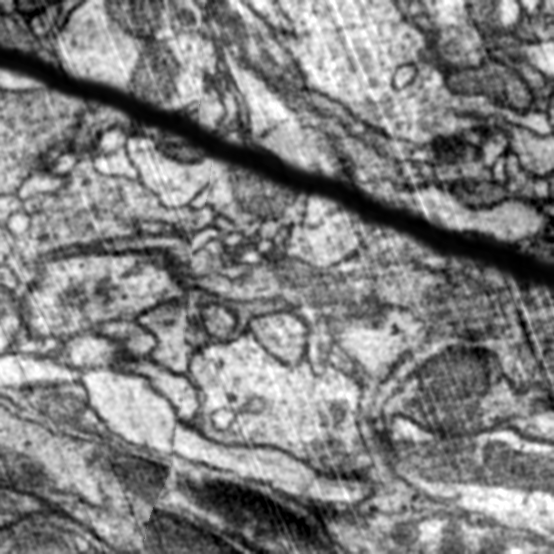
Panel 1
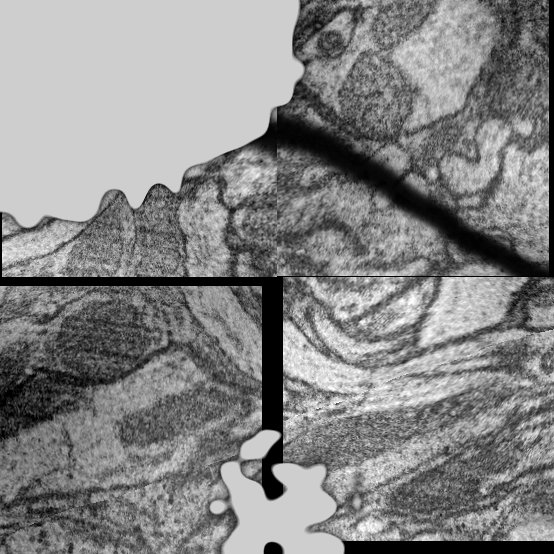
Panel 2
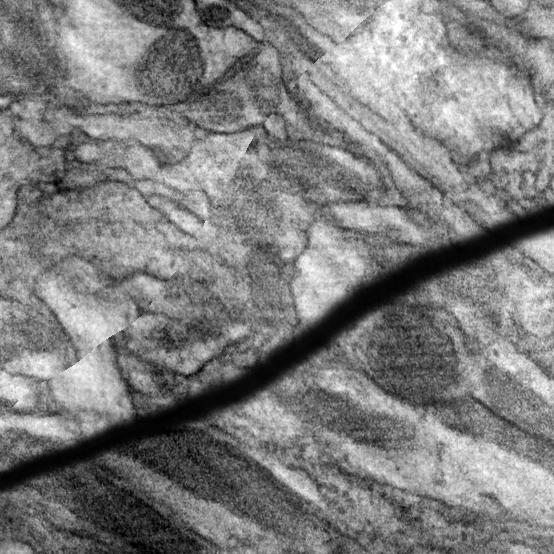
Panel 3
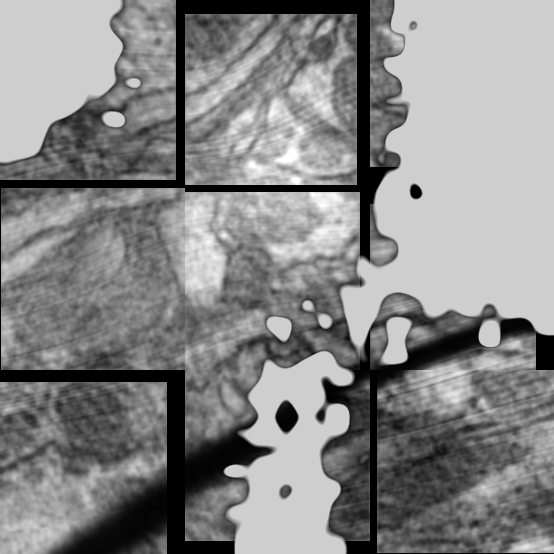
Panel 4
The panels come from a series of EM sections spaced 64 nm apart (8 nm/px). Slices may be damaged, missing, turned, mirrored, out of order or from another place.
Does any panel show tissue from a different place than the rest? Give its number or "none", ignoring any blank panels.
none

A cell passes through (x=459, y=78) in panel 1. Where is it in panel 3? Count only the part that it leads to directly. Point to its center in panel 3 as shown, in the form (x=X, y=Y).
(x=492, y=41)

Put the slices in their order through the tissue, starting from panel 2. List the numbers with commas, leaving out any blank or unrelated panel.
2, 3, 4, 1

